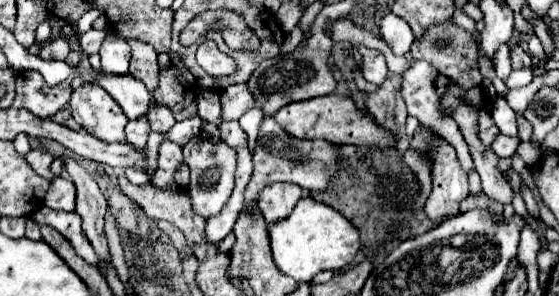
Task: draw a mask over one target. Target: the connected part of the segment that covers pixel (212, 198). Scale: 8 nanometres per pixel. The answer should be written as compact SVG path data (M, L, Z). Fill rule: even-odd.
M193 138L189 144L183 146L183 158L191 170L189 196L191 196L193 210L203 218L211 218L211 216L219 214L235 188L235 168L237 168L235 148L227 146L225 142L213 144L213 142L201 140L201 138Z

